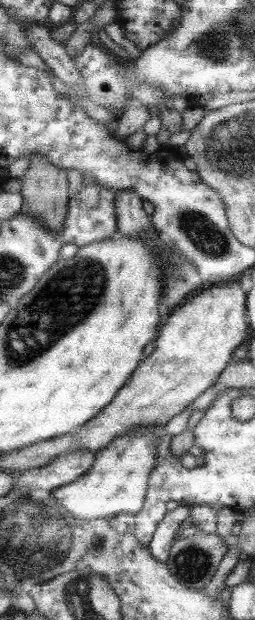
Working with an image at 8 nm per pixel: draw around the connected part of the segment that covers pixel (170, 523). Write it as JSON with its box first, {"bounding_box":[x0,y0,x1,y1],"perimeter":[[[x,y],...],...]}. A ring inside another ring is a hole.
{"bounding_box":[148,505,191,561],"perimeter":[[[178,505],[176,509],[167,510],[148,543],[157,561],[167,561],[171,546],[181,536],[180,532],[185,525],[189,524],[190,518],[191,506]]]}

